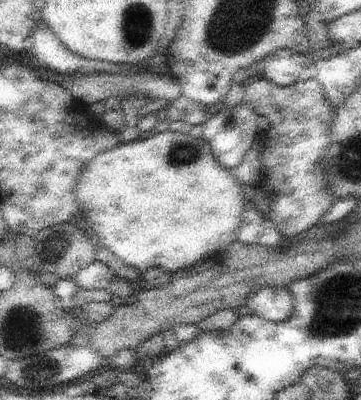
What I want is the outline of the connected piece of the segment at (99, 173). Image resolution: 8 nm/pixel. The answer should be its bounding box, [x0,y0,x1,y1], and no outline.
[75,130,250,274]

